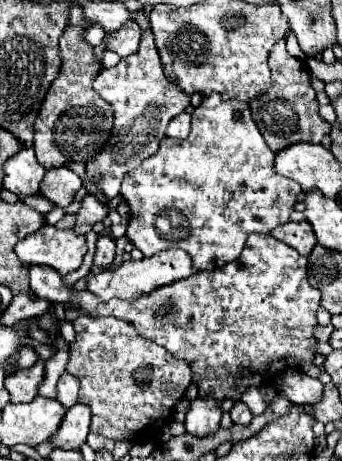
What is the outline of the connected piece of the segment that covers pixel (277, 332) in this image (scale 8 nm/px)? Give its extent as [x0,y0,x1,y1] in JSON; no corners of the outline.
[30,234,320,402]

